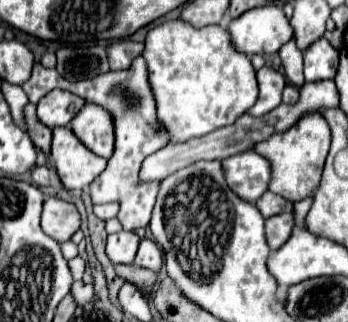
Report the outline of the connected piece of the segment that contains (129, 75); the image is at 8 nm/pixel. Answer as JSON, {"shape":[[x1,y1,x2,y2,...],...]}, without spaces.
{"shape":[[139,56,131,64,129,70,119,70,119,72,107,72,101,74,99,78,91,80,79,80,79,82,67,82,63,76,57,74,57,70,43,68,41,64,35,64,35,70,31,78,23,84,25,94,29,96,29,102,37,104,45,94,51,90,61,88,69,90,87,102,95,102,107,110,111,110,113,120,115,120,115,152,107,162,107,168,103,174,91,182,91,200,93,204,107,204,107,202,119,202,121,210,117,214,119,222,123,224,123,230,137,230,145,228,151,220,151,210,155,204,155,196,159,190,157,182,151,184,141,184,137,180,137,172,141,162,153,154,155,150,163,148,169,142,169,136,163,134,163,128,159,122,155,122,155,100,151,98,151,88,147,86,147,66,145,60]]}

